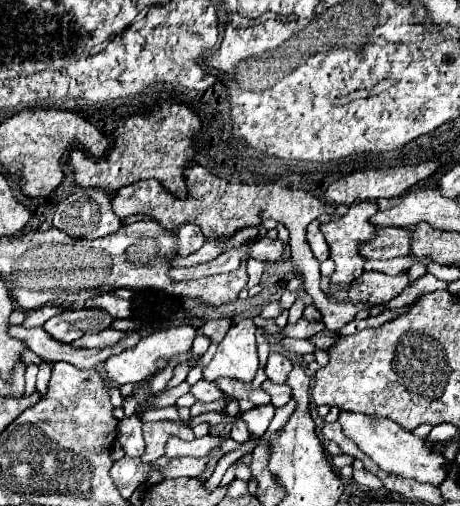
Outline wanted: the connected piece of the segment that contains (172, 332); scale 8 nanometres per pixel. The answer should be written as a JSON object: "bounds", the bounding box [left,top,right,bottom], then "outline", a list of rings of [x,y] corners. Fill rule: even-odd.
{"bounds":[103,324,197,386],"outline":[[[183,324],[183,326],[175,326],[175,328],[162,329],[159,332],[153,332],[153,334],[147,334],[141,338],[141,342],[131,348],[131,350],[125,350],[123,354],[119,356],[111,356],[109,360],[105,360],[103,364],[103,372],[105,372],[105,378],[109,378],[109,382],[113,386],[123,386],[127,382],[135,384],[135,382],[141,382],[145,380],[151,372],[155,372],[155,362],[157,358],[165,360],[165,362],[171,362],[171,358],[179,352],[187,352],[191,350],[191,344],[193,344],[193,338],[197,336],[197,328],[191,326],[191,324]]]}

